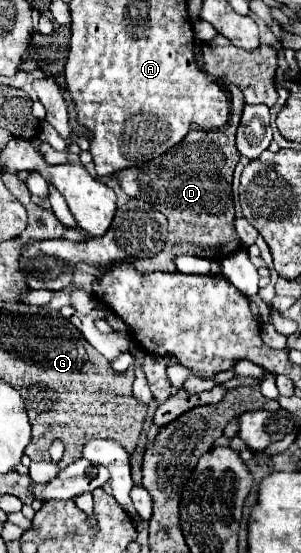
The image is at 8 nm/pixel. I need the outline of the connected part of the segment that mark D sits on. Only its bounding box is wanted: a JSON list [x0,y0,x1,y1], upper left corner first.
[115,84,243,272]

